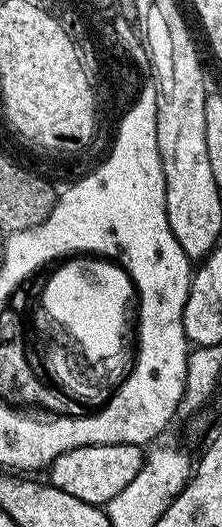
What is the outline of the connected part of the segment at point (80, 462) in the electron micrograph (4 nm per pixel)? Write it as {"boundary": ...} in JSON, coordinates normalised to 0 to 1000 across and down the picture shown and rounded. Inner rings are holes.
{"boundary":[[[491,841],[338,848],[243,871],[216,886],[212,907],[248,926],[329,937],[374,953],[473,960],[599,915],[649,871],[649,852],[617,843]]]}

